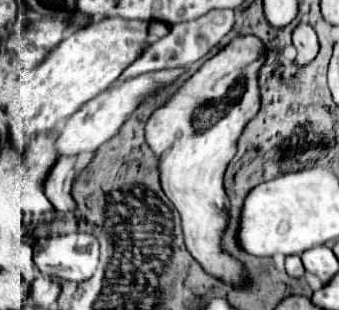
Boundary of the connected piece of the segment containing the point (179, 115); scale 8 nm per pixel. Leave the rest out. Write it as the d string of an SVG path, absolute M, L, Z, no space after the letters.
M236 35L214 57L204 61L146 123L146 141L158 157L162 189L182 217L188 251L206 273L226 283L238 283L242 267L220 251L220 235L228 221L224 173L236 155L244 127L260 109L258 73L266 55L268 49L256 35Z

